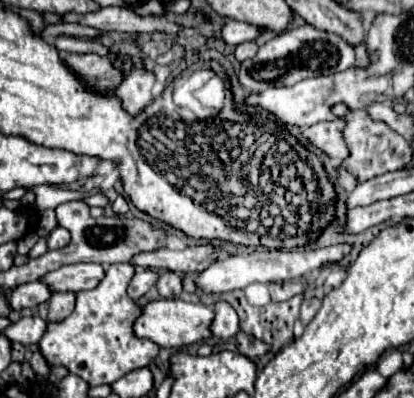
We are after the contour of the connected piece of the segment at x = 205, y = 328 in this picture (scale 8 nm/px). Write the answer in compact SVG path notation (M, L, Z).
M171 298L171 300L149 302L143 308L143 314L137 318L133 328L139 338L149 338L161 348L181 348L181 346L191 346L211 338L213 318L215 318L213 308L207 308L201 302L193 304L193 302L183 302L179 298Z

